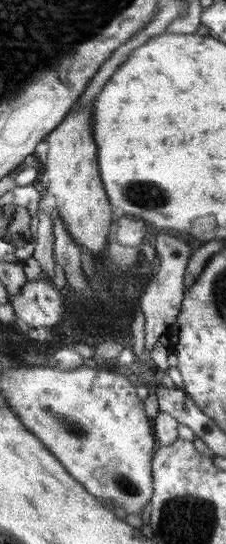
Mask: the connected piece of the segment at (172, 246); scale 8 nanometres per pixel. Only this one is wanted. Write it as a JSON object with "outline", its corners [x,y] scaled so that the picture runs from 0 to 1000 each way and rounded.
{"outline":[[[704,428],[690,434],[686,463],[708,476],[708,496],[690,504],[677,518],[646,526],[637,540],[619,550],[619,566],[642,581],[642,610],[646,610],[646,649],[681,640],[681,634],[730,621],[739,603],[783,586],[788,575],[801,572],[801,559],[823,529],[814,529],[819,498],[854,465],[850,456],[752,434],[739,428]]]}

